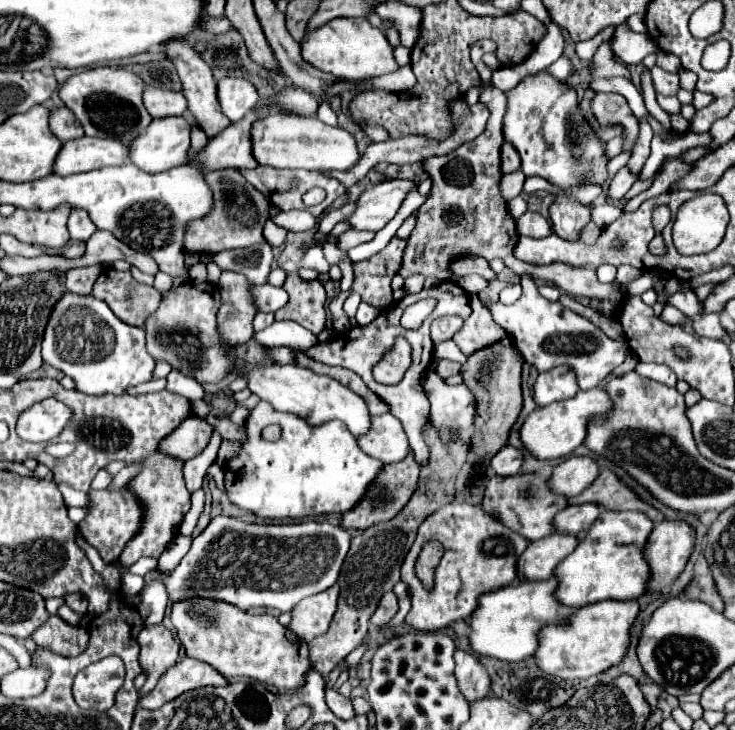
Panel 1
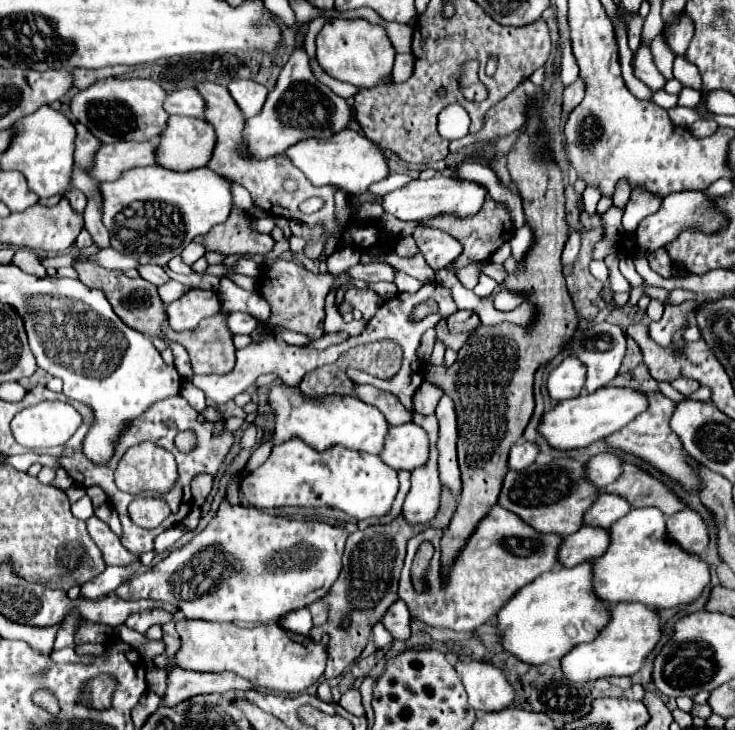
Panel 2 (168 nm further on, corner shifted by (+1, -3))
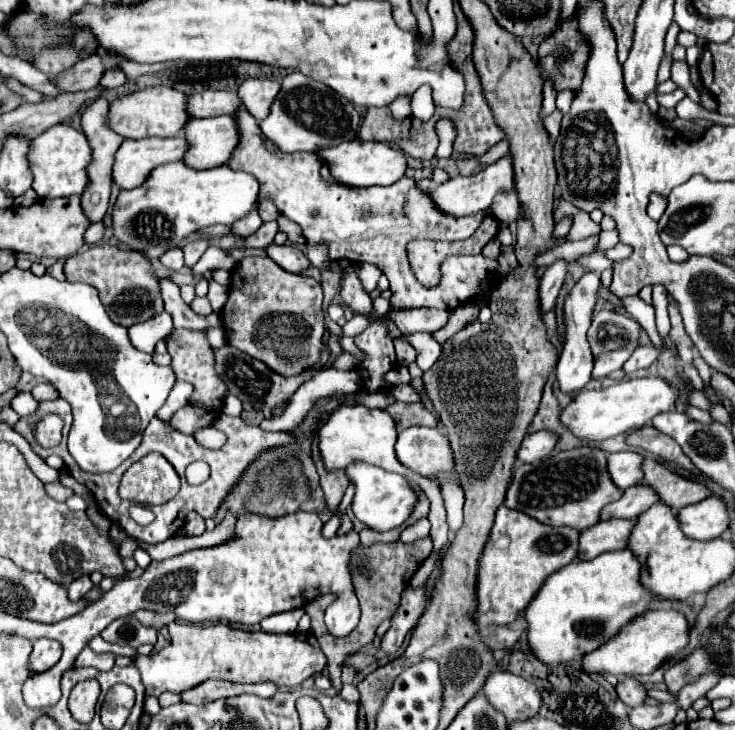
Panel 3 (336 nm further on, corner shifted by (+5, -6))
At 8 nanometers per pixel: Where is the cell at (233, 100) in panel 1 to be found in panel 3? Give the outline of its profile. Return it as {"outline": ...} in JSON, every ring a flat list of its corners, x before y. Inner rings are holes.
{"outline":[[245,79,239,89,237,95,241,99,241,103,245,105,245,109,257,119,265,119,265,115,269,113,269,107,279,91,279,81,273,79]]}

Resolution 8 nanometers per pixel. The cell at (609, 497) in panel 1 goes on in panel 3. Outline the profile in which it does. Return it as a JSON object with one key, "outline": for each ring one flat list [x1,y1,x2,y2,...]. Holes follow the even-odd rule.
{"outline":[[651,457,643,461,641,485,647,485,653,491,657,491,659,501,669,505,673,511,679,511,687,505,703,501,709,495,709,491,701,483,695,483,671,473]]}

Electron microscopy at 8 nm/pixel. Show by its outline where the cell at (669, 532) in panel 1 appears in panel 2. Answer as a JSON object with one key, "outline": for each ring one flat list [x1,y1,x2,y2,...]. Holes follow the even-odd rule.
{"outline":[[691,508,669,516,667,530,671,540,691,554,703,554,709,546,709,526,703,522,701,514]]}

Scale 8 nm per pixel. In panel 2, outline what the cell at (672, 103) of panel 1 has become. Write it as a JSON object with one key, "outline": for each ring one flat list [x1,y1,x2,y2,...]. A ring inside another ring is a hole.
{"outline":[[641,44,637,54,635,54,635,60,633,60,633,74,645,82,653,92,657,92,659,88,665,86,665,78,663,74,657,70,655,62,653,62,653,54,651,54,651,48,647,44]]}

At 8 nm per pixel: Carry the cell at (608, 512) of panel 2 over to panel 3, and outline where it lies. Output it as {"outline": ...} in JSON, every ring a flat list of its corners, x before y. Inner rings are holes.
{"outline":[[635,485,623,491,621,499,607,503,601,509,601,517,599,519,635,519,637,515,641,515,645,509,649,509,653,503,657,503,657,495,651,487,645,485]]}

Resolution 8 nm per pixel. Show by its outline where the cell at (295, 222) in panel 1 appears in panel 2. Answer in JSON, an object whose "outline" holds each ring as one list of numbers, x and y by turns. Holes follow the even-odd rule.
{"outline":[[267,216,267,218,253,218,251,220,251,230,255,230,255,232,259,232,259,234,269,234,271,230,273,230,273,218,271,216]]}

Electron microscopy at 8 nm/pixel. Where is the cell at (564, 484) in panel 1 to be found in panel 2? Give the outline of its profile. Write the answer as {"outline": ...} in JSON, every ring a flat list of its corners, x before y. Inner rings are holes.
{"outline":[[603,452,603,454,589,458,587,478,597,488,609,486,613,480,617,480,617,476,621,476,621,472,623,472,623,458,617,454]]}

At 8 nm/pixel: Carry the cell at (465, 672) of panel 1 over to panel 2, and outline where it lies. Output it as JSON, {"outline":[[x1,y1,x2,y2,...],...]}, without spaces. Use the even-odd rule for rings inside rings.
{"outline":[[457,660,455,668,475,710,497,712,513,706,515,690,501,668,481,660]]}

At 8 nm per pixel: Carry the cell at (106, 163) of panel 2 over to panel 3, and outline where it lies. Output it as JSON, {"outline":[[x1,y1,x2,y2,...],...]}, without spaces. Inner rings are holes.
{"outline":[[149,137,149,139,125,139,115,153,115,163,111,169,113,183,121,189,133,189,141,185,153,167,179,161,187,141,183,137]]}

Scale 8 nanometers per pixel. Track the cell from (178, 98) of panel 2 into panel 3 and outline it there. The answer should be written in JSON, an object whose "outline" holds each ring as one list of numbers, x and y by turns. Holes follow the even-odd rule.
{"outline":[[201,91,187,95,187,115,189,117,217,117,225,113,233,113,241,101,237,93,229,91]]}

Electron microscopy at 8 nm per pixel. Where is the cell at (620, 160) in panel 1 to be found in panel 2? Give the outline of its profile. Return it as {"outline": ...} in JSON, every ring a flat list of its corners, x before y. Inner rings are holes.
{"outline":[[587,187,582,193,584,210,590,215,596,213,596,207,599,199,601,198,599,190,591,187]]}

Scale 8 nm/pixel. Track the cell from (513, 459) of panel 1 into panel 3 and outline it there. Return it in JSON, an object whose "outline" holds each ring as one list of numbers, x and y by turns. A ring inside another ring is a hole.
{"outline":[[551,431,531,433,523,439,523,443,517,451,517,459,523,463,535,463,535,461,547,457,553,451,555,443,557,443,557,435]]}

